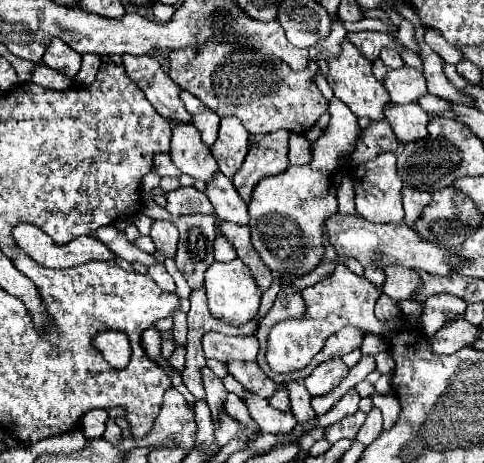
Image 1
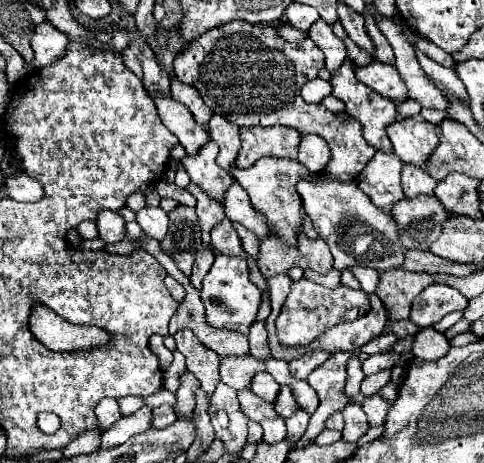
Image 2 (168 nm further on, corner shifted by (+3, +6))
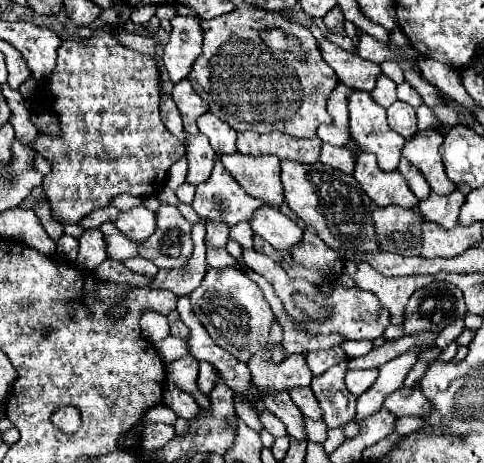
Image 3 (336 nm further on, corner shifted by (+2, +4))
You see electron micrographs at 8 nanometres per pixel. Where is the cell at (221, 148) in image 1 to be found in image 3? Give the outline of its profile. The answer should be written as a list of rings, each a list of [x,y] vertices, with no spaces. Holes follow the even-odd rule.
[[[211,111],[197,119],[197,127],[209,139],[209,143],[217,155],[237,151],[237,145],[235,145],[237,131],[233,131],[229,125],[225,125],[221,119],[217,119]]]

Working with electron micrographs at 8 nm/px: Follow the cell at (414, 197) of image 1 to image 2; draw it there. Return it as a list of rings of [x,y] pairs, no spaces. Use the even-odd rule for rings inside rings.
[[[404,165],[402,167],[402,189],[404,189],[404,197],[412,199],[420,193],[430,195],[436,187],[436,181],[424,173],[420,167],[416,165]]]

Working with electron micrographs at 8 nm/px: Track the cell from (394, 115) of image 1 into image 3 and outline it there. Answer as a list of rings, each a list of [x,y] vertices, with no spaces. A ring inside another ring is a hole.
[[[433,129],[419,131],[409,143],[405,143],[401,155],[409,159],[427,179],[431,189],[437,195],[449,195],[457,189],[457,185],[445,175],[441,157],[439,157],[439,147],[443,143],[443,135]]]

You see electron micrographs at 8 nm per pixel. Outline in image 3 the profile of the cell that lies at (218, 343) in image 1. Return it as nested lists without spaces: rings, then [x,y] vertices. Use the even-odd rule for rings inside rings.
[[[295,387],[289,391],[289,395],[307,419],[321,421],[321,407],[319,407],[319,403],[317,403],[317,399],[309,387]]]

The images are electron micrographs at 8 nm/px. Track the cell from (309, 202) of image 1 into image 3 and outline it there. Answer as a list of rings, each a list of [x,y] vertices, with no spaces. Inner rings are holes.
[[[241,153],[221,155],[219,157],[225,169],[233,175],[233,179],[251,195],[259,197],[267,203],[279,207],[283,203],[283,187],[281,187],[281,169],[279,159],[275,155],[261,157],[245,157]]]

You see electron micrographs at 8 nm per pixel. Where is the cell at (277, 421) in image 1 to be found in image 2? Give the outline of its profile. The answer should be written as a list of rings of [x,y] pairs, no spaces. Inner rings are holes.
[[[274,417],[268,421],[260,423],[264,429],[264,441],[266,443],[278,443],[286,437],[286,429],[284,429],[284,419],[282,417]]]

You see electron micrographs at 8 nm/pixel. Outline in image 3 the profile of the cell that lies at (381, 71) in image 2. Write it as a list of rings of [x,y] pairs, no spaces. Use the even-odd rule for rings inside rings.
[[[321,39],[319,49],[323,61],[337,73],[341,83],[359,91],[373,91],[377,75],[381,73],[381,67],[377,63],[365,61],[359,55],[349,53],[327,39]]]

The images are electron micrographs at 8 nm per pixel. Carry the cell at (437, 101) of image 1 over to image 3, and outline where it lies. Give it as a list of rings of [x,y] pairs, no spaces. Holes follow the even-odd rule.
[[[395,101],[389,109],[387,109],[387,119],[393,131],[397,131],[405,141],[413,139],[413,135],[417,133],[417,117],[415,117],[415,109],[409,107],[407,103],[399,103]]]

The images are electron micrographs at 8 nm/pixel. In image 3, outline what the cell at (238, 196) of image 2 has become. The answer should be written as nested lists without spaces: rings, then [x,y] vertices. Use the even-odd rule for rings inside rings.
[[[265,205],[263,209],[259,209],[249,223],[253,233],[261,235],[277,251],[301,245],[303,241],[303,229],[273,205]]]

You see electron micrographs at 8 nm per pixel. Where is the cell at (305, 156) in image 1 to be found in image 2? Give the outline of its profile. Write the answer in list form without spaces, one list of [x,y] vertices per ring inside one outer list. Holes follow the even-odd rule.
[[[302,135],[300,139],[300,151],[298,151],[298,161],[306,165],[310,171],[318,173],[324,169],[324,165],[330,159],[330,149],[326,141],[318,135]]]

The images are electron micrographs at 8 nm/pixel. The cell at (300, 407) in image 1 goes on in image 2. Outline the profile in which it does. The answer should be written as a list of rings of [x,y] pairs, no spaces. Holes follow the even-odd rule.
[[[300,407],[294,411],[294,415],[292,415],[292,417],[288,417],[288,419],[286,419],[288,439],[290,439],[290,443],[292,443],[292,445],[302,437],[302,433],[304,433],[304,431],[306,431],[306,427],[308,427],[308,421],[310,421],[310,415],[308,415],[308,413],[304,413],[304,409],[300,409]]]

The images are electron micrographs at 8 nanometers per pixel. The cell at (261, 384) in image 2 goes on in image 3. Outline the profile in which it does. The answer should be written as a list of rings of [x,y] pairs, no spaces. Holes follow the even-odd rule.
[[[287,391],[281,393],[267,393],[263,399],[265,409],[269,409],[275,417],[279,417],[285,427],[287,427],[287,435],[295,441],[305,441],[307,433],[305,433],[305,421],[303,415],[299,411],[299,407],[291,401]]]

